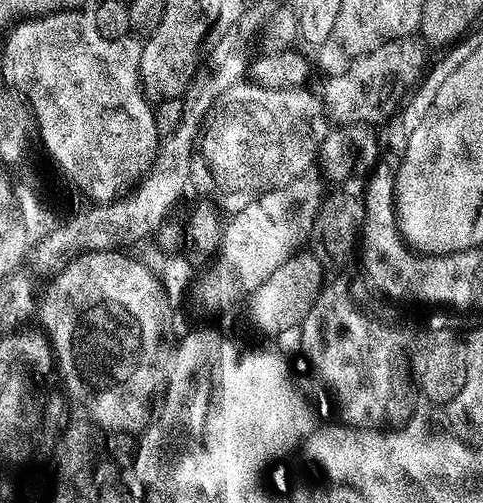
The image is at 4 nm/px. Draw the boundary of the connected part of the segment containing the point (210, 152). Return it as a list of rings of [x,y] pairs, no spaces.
[[[250,81],[233,85],[209,109],[203,122],[203,130],[191,159],[192,172],[197,173],[197,183],[203,186],[208,200],[223,213],[234,213],[245,209],[249,201],[258,195],[272,191],[282,182],[304,178],[312,166],[316,166],[319,150],[329,134],[329,115],[323,106],[323,100],[311,89],[290,87],[289,89],[269,89]]]

